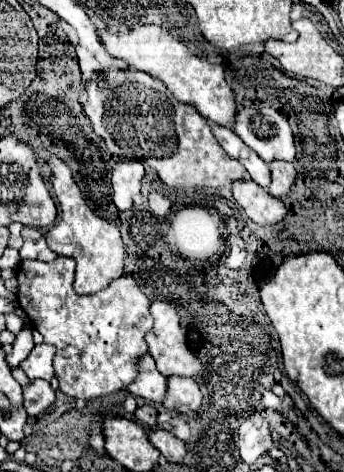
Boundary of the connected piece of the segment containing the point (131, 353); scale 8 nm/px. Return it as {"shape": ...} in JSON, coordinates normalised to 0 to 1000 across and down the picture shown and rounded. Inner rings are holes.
{"shape":[[[166,542],[154,555],[113,551],[67,551],[49,572],[49,640],[78,661],[102,699],[113,699],[131,725],[148,725],[166,737],[154,775],[160,797],[172,801],[172,826],[206,843],[230,843],[265,852],[276,843],[299,843],[363,826],[404,792],[404,758],[427,750],[427,729],[416,712],[439,699],[445,674],[433,665],[439,636],[416,623],[404,602],[381,585],[334,589],[311,610],[265,627],[230,627],[212,614],[212,576],[218,551]]]}

